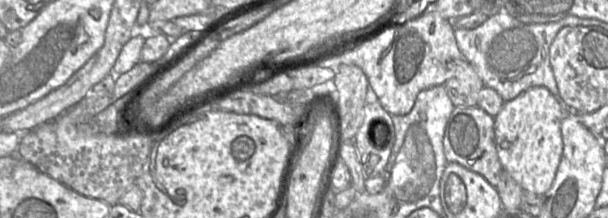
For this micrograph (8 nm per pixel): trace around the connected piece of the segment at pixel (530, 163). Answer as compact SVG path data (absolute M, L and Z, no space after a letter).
M537 86L505 102L495 116L494 134L498 158L504 171L524 192L543 196L552 186L563 154L561 122L568 111L547 88Z

